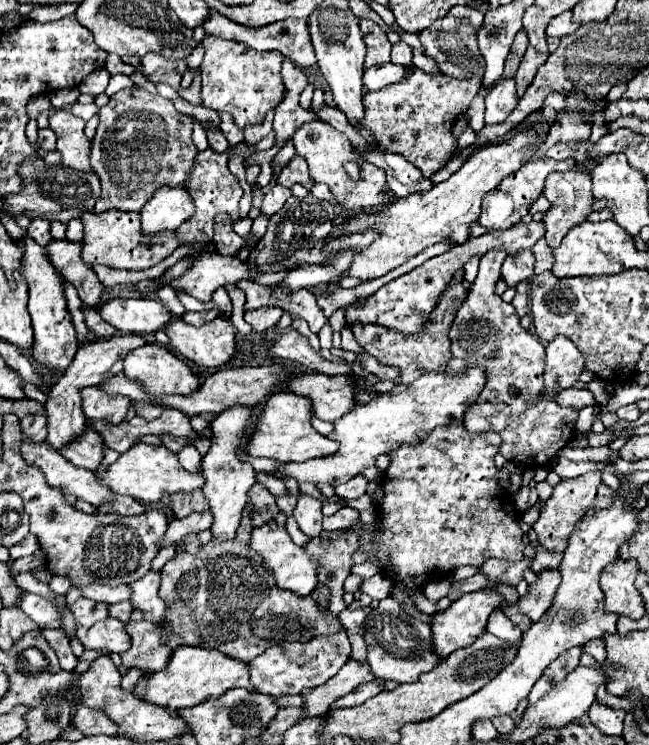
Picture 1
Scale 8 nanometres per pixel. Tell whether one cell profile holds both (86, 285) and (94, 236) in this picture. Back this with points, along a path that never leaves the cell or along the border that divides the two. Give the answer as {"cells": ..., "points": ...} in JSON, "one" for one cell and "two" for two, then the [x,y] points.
{"cells":"two","points":[[80,244],[82,248],[81,260],[85,262],[87,266],[90,266],[93,269]]}

